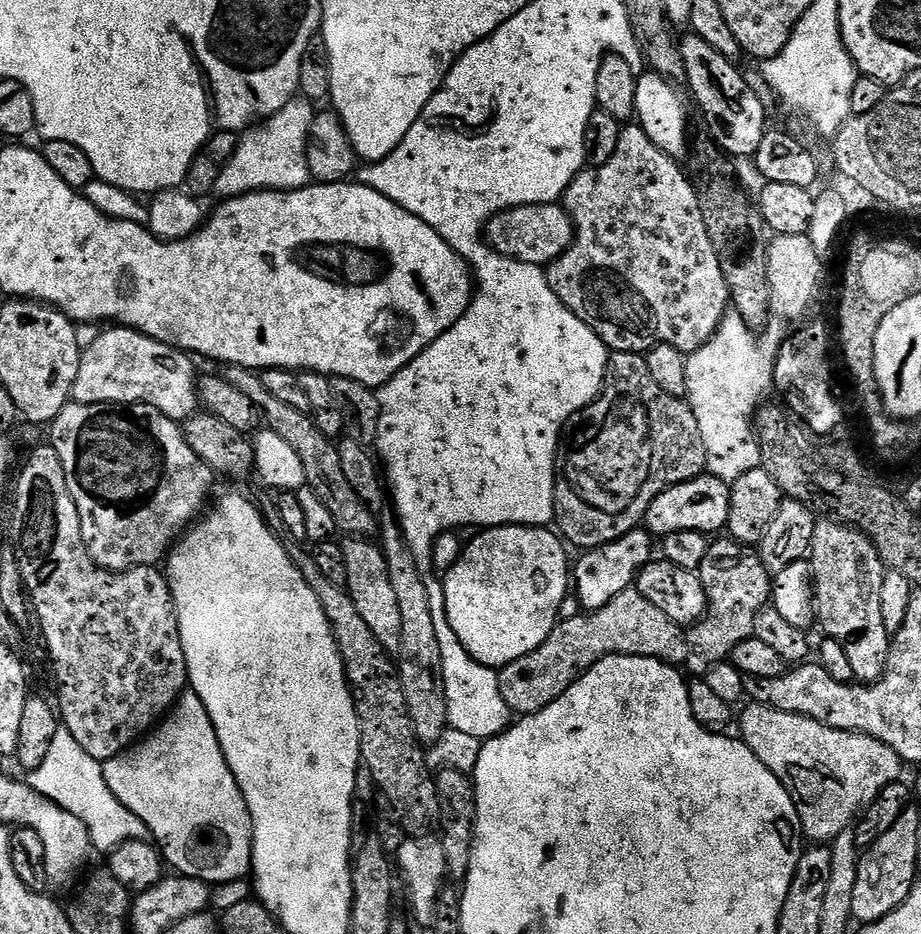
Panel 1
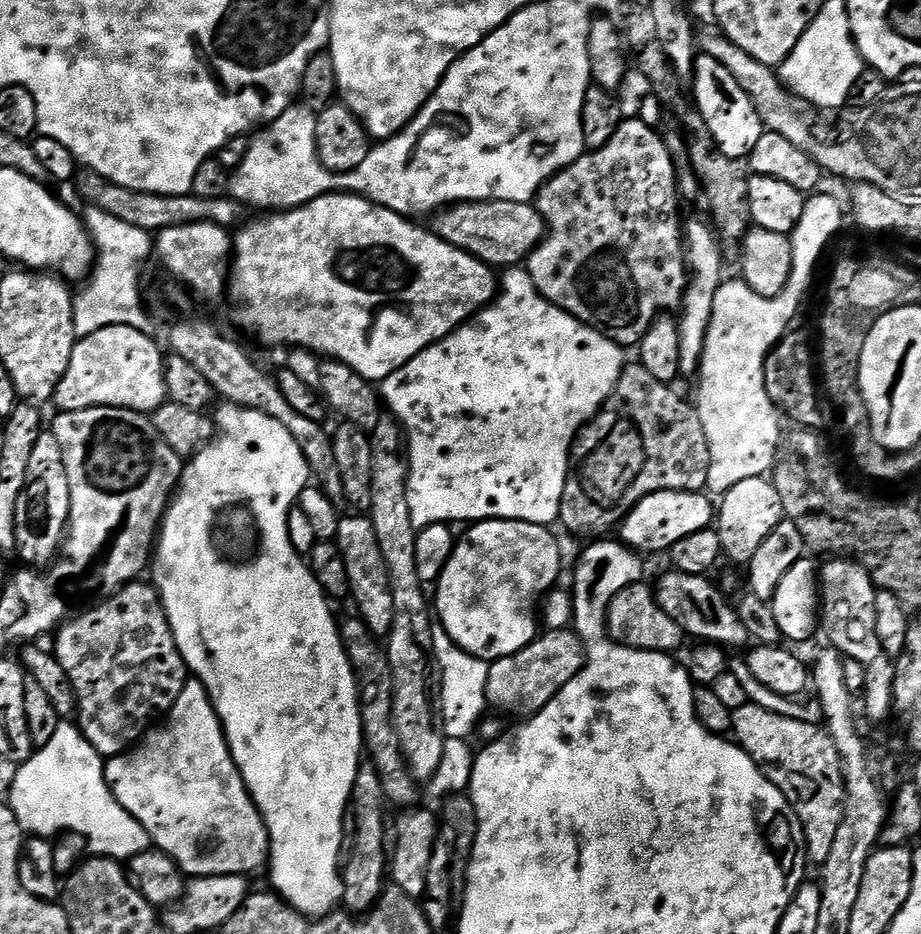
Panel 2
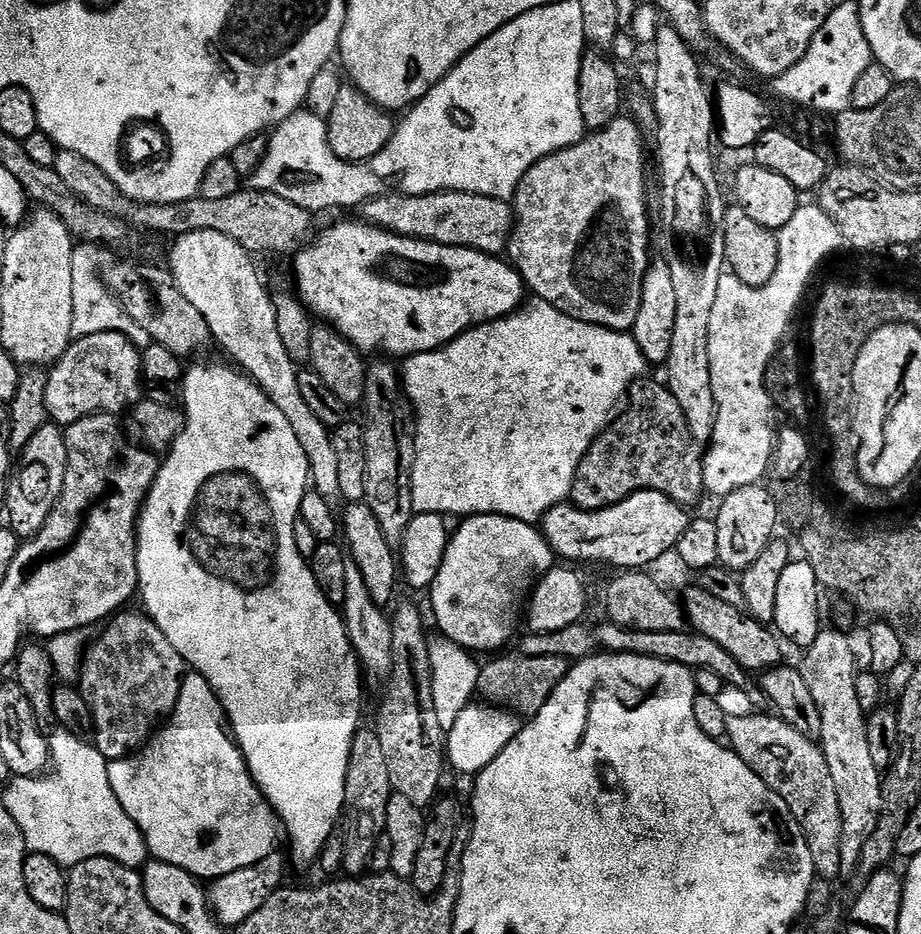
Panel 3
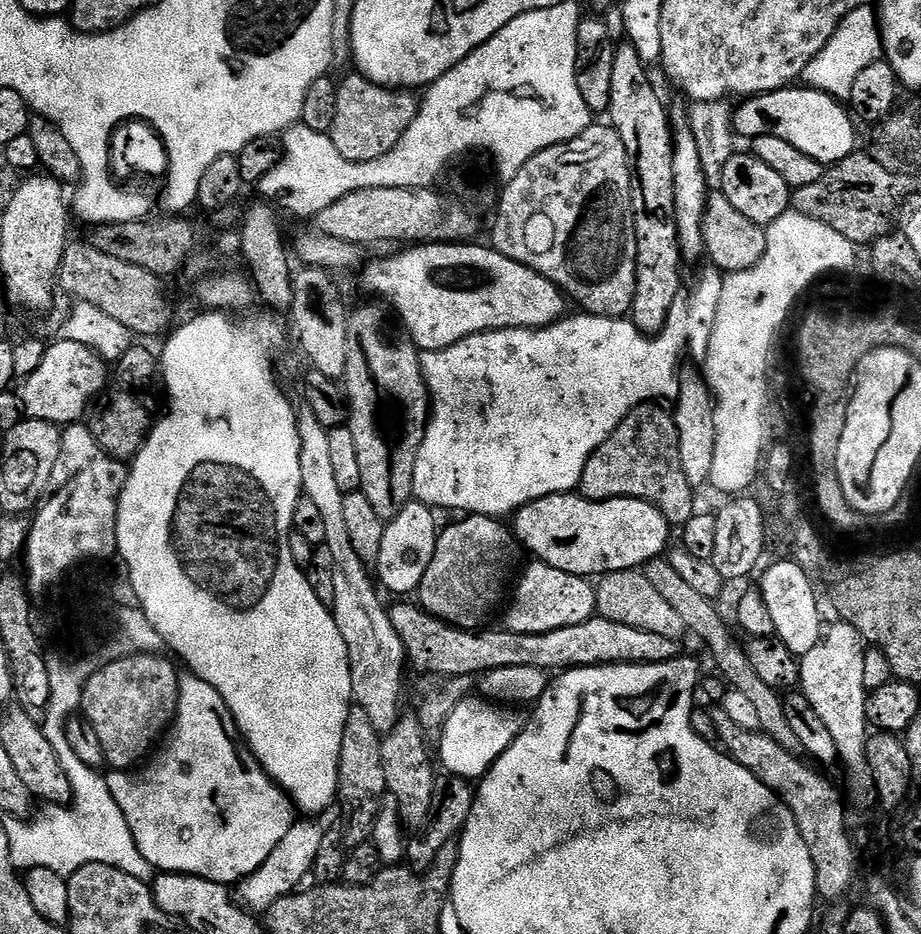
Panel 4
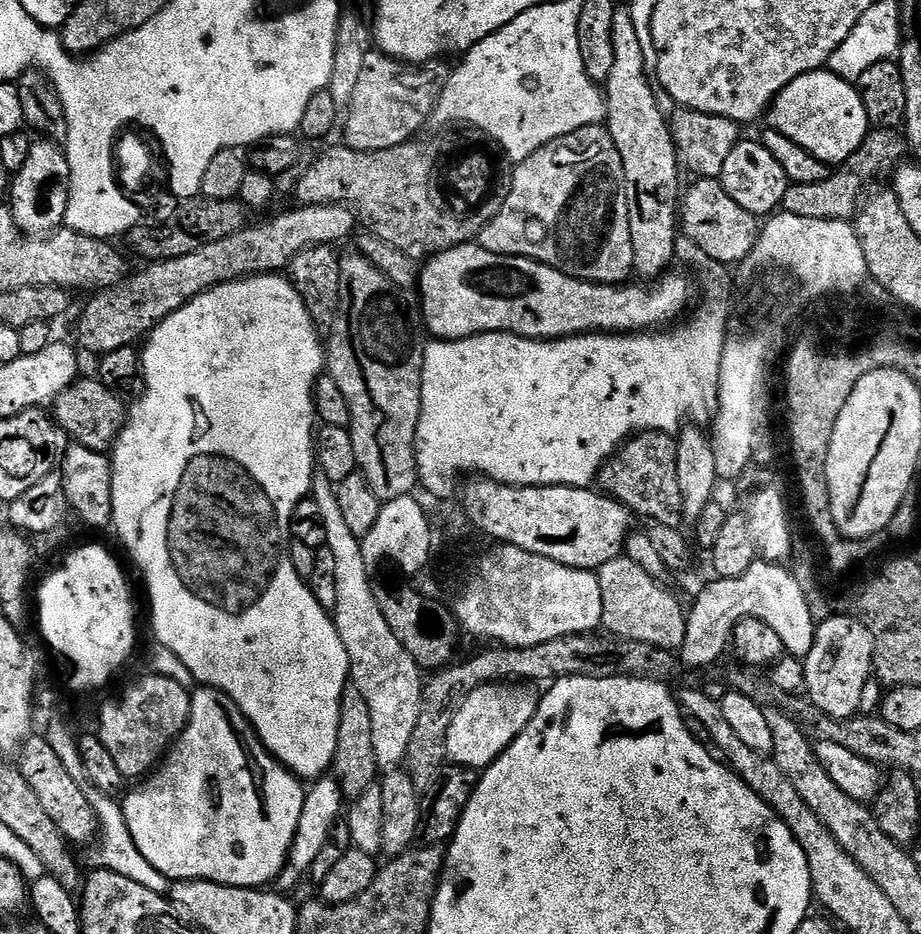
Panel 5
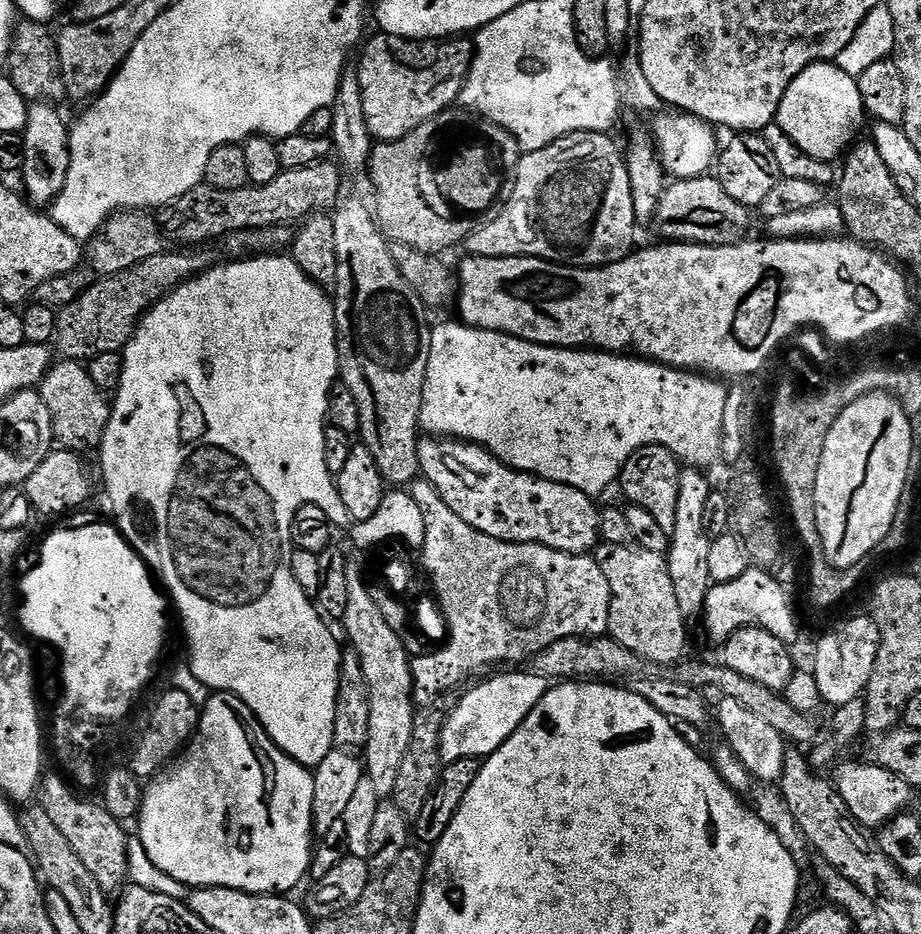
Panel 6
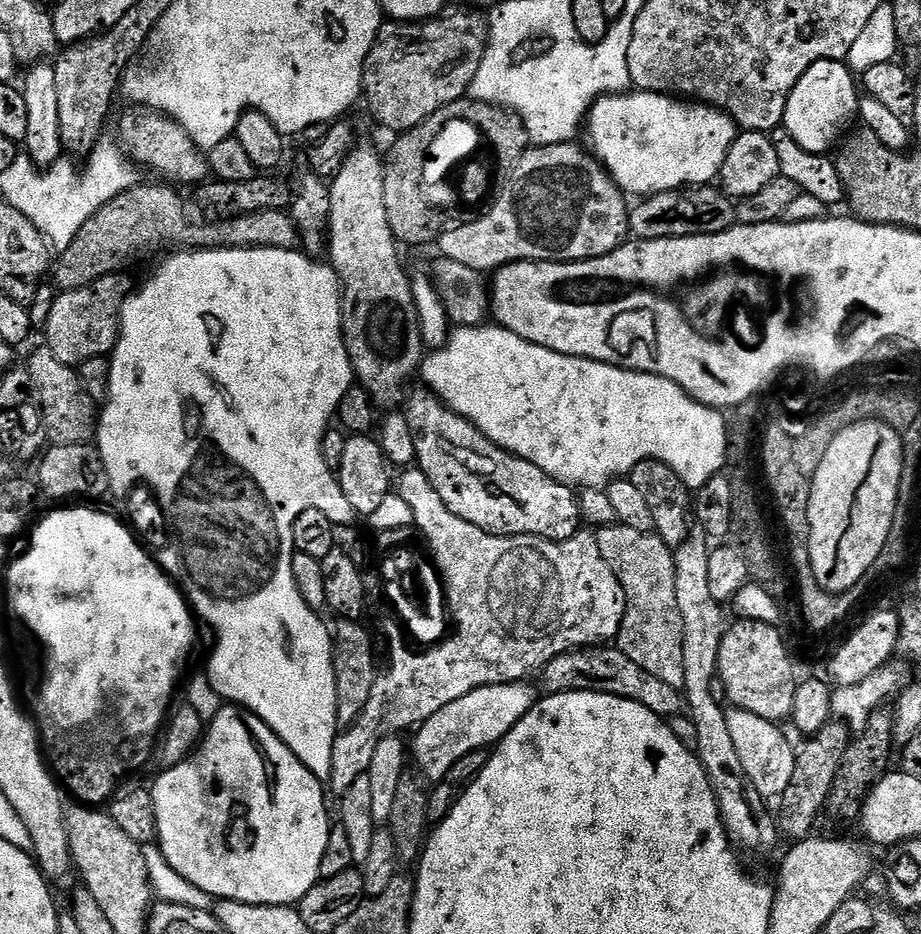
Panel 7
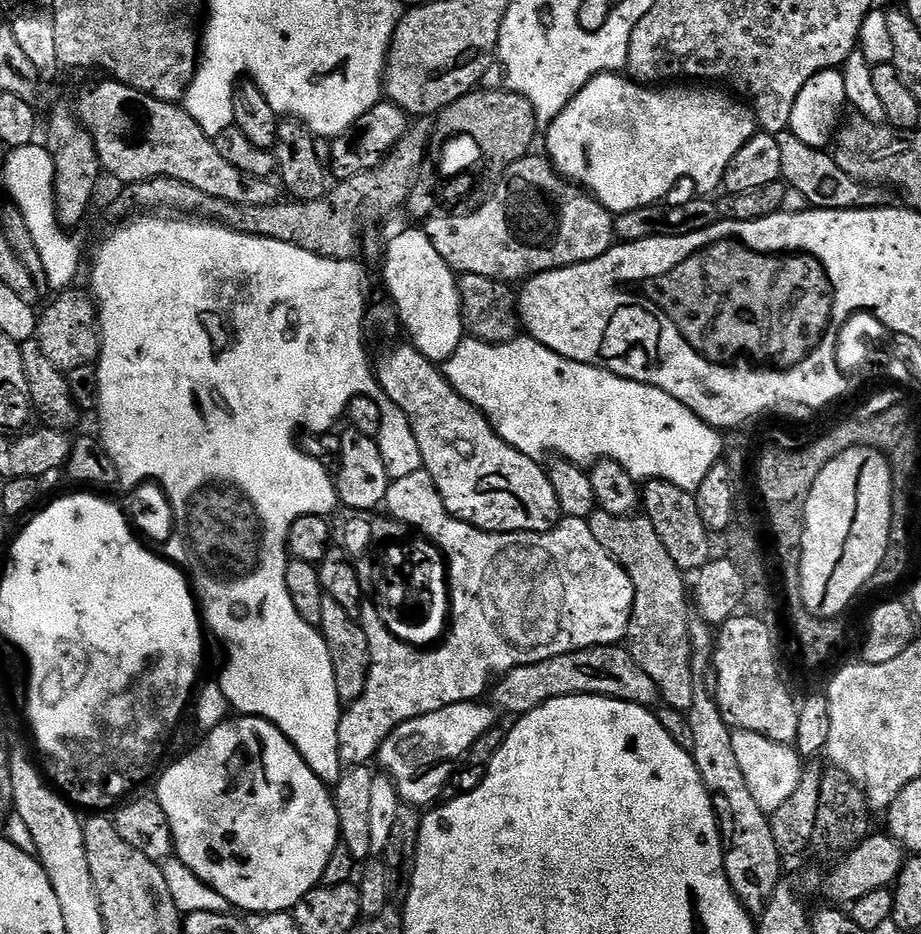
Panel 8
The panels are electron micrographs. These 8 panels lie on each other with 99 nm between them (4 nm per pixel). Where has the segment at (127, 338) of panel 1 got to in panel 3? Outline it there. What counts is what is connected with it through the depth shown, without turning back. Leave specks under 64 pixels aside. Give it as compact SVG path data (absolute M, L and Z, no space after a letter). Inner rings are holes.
M117 332L90 334L89 336L73 339L72 343L68 345L68 348L62 354L62 358L56 361L55 364L51 365L50 371L48 372L48 381L46 382L46 390L44 391L44 408L48 411L48 420L57 426L67 426L74 422L78 422L87 416L94 416L97 414L120 414L120 411L122 411L124 407L125 411L129 406L137 403L142 396L142 393L140 393L140 388L142 389L142 377L140 374L141 355L141 349L136 348L128 339L126 339L126 337Z

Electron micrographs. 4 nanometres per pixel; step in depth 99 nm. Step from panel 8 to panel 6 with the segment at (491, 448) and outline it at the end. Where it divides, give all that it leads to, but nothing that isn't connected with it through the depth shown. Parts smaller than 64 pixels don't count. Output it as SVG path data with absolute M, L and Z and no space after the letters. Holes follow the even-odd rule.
M424 438L418 446L420 476L438 490L442 502L462 518L474 530L490 534L490 538L504 540L507 544L541 544L550 550L566 554L588 554L601 543L599 507L595 508L593 497L582 490L559 484L553 480L543 480L541 476L531 476L529 472L519 472L517 468L503 464L498 457L483 448L481 444L470 444L467 440L455 438Z

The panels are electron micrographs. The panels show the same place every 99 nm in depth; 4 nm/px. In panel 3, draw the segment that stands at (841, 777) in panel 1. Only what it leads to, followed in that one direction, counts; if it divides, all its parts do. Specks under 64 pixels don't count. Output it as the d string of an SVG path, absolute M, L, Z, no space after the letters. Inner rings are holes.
M753 714L746 718L728 718L727 743L733 753L790 806L790 814L798 822L810 846L810 858L814 858L814 870L822 881L840 876L842 854L842 810L838 806L838 790L834 790L834 778L830 778L830 766L826 766L824 749L806 734L794 730L779 715Z

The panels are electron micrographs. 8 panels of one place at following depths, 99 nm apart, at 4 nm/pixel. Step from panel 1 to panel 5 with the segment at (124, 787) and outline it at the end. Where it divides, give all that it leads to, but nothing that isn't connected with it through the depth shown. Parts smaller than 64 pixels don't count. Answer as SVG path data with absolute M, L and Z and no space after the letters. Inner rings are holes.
M200 686L192 692L190 702L190 718L184 731L176 737L170 751L165 755L162 763L145 779L137 783L132 793L129 791L123 797L122 807L126 826L130 826L130 838L134 838L134 846L142 850L142 858L154 866L169 881L178 880L213 880L216 884L229 884L235 888L259 888L265 886L279 877L280 871L288 863L288 851L292 849L292 843L296 841L298 830L298 818L302 818L302 806L304 805L305 785L300 785L295 772L289 772L260 741L260 735L256 733L252 723L242 714L242 710L224 692L216 688Z

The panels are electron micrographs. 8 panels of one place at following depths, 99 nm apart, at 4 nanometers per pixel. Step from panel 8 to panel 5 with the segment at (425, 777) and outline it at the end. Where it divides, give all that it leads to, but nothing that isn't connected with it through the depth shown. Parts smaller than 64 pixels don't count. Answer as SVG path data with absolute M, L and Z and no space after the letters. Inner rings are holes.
M501 682L474 690L474 694L466 698L466 702L451 719L448 760L453 765L477 770L497 763L515 745L518 734L526 730L526 726L540 711L541 693L532 688L535 687L524 682Z

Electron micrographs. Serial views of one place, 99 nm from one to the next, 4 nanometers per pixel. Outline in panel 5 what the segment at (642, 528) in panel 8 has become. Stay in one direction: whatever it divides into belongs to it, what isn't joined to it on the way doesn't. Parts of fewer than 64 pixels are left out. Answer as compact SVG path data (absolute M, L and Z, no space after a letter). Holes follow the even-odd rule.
M621 554L603 564L598 575L602 586L602 628L607 635L630 642L650 642L650 646L669 650L679 650L684 645L688 625L685 605L683 608L661 581L650 578L638 562L630 562L628 556Z

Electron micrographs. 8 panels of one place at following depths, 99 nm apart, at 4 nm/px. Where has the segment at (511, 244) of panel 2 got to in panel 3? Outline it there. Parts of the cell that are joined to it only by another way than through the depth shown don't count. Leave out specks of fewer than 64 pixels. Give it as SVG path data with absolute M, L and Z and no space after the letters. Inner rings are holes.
M467 190L431 192L425 196L376 196L362 205L363 212L363 219L376 228L451 248L472 248L488 256L500 256L507 249L514 223L514 208L509 201Z

